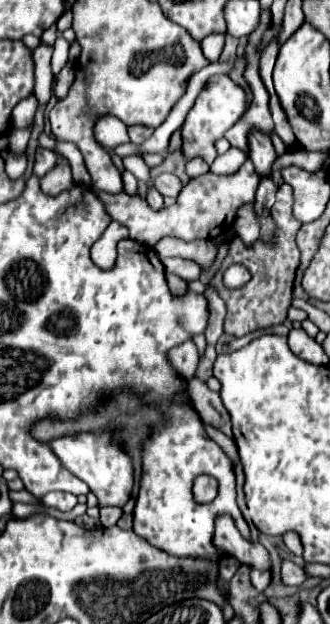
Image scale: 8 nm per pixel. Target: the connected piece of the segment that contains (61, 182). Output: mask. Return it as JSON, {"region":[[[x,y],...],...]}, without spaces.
{"region":[[[61,161],[53,171],[49,171],[41,179],[41,189],[47,195],[57,195],[63,189],[69,189],[71,185],[73,185],[73,177],[71,177],[71,167],[67,161]]]}

